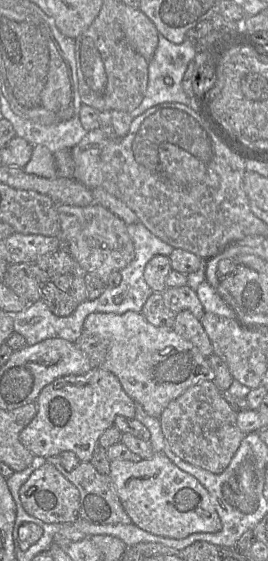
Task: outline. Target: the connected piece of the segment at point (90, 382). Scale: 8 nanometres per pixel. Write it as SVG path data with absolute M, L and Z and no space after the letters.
M100 367L82 375L67 375L45 386L37 400L37 413L21 431L20 442L37 461L72 451L80 462L89 462L104 431L114 425L117 416L135 417L135 402L124 391L112 372Z

